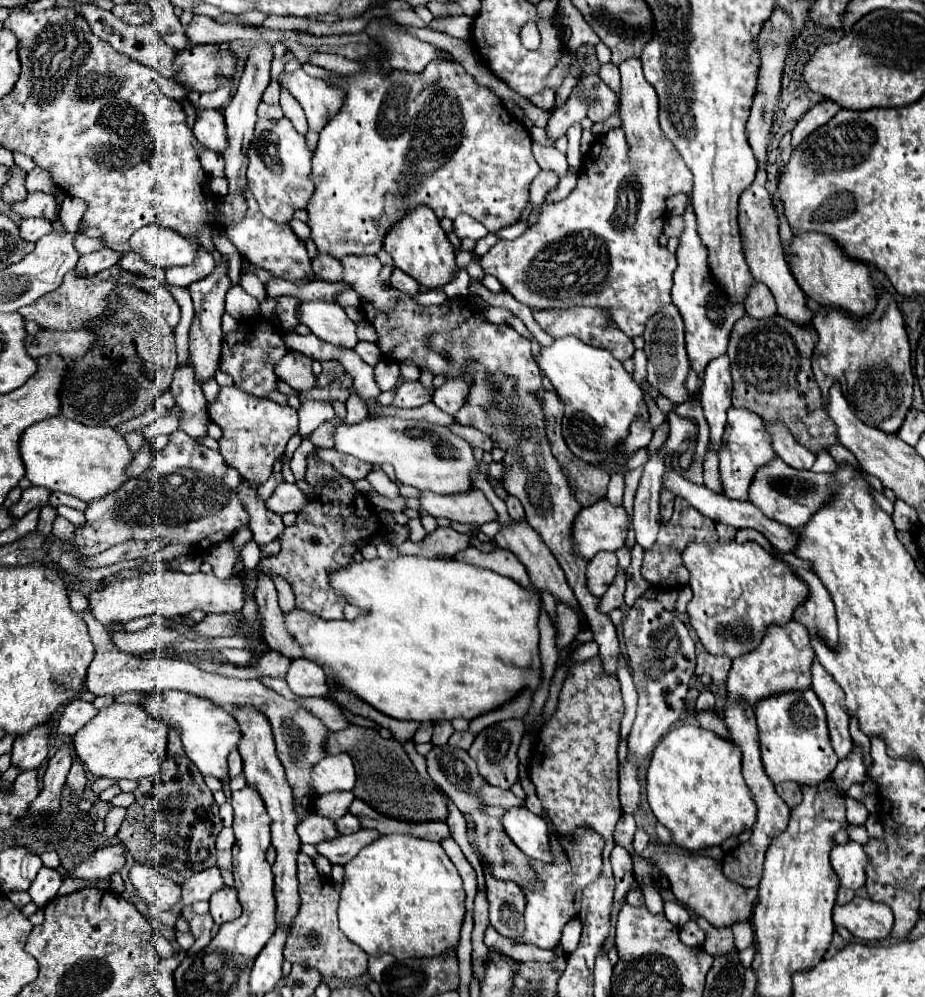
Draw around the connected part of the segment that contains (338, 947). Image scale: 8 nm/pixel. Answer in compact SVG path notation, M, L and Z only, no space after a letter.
M301 853L297 863L299 863L297 875L299 875L301 907L291 923L291 931L285 943L285 959L291 963L299 961L315 967L323 975L323 979L331 977L351 979L363 975L367 971L367 955L355 943L351 943L337 925L339 895L333 891L333 881L317 873L311 857Z

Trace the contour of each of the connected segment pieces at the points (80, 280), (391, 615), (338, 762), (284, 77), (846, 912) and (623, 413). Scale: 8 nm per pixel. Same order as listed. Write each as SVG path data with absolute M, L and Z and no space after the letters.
M119 265L95 273L91 277L79 277L75 271L69 271L59 289L39 297L35 303L21 307L19 313L25 321L35 321L41 329L55 329L55 331L75 331L83 329L87 321L107 313L107 293L113 289L115 283L133 283L139 289L147 289L151 293L151 277L139 277L129 271L123 271Z
M399 555L395 561L385 561L385 559L377 557L373 561L363 559L361 563L349 563L347 567L331 571L329 583L331 583L331 587L335 587L335 591L339 595L343 595L347 599L349 605L355 605L355 607L363 609L365 613L353 621L347 621L347 619L325 621L313 613L293 609L293 611L285 613L285 623L287 623L287 631L291 631L291 637L303 647L303 659L317 663L325 671L331 671L331 677L327 677L327 687L329 687L329 695L333 699L335 699L335 691L341 689L345 693L359 697L361 701L369 703L377 711L381 711L389 717L395 717L395 719L411 719L411 721L425 723L425 721L443 721L443 719L451 721L455 717L463 717L463 719L471 721L473 717L507 703L521 689L529 687L535 691L539 685L539 667L541 667L539 651L537 651L537 645L539 645L539 631L537 631L539 595L523 589L519 583L515 583L509 577L501 577L495 571L475 567L465 561L457 561L457 559L427 559L427 557L415 557L415 555Z
M347 753L323 757L311 769L311 791L313 795L351 791L355 785L355 767Z
M297 69L293 73L281 73L279 85L285 87L303 107L309 131L319 133L323 125L339 111L343 103L343 91L331 87L323 79L315 79L307 75L303 69Z
M855 897L833 909L833 923L837 927L845 927L857 939L879 941L891 933L893 911L883 903Z
M567 335L563 339L553 339L551 345L543 347L539 351L539 355L533 357L535 363L539 365L539 369L549 377L549 381L553 383L561 403L565 405L565 419L573 419L575 413L583 413L583 417L579 419L587 419L587 421L563 421L563 439L567 443L567 447L573 451L575 457L587 461L587 463L603 463L605 459L609 459L611 449L629 435L629 425L641 415L647 415L647 407L643 405L643 391L641 387L635 383L633 375L625 371L623 363L617 361L607 349L595 349L591 345L585 345L581 339L577 339L575 335Z

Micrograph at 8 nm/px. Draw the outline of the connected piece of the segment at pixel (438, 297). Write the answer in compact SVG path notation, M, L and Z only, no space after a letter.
M431 289L431 291L421 291L419 295L415 295L415 301L421 305L441 305L447 301L447 295L441 289Z

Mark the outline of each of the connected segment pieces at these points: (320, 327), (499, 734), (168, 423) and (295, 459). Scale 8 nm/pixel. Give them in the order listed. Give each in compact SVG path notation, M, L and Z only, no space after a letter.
M299 301L299 319L323 341L353 349L357 345L355 323L337 303Z
M509 719L509 721L501 721L497 725L491 725L489 729L483 729L471 749L469 749L469 755L471 759L477 763L477 769L479 773L483 775L483 779L489 783L489 785L495 785L495 787L501 787L501 789L511 789L519 777L519 759L517 759L517 747L519 747L519 741L521 737L525 735L525 723L523 719Z
M161 417L161 419L157 419L157 421L153 421L149 427L147 427L147 431L143 431L143 435L145 435L145 439L149 439L149 441L153 441L157 435L171 435L173 431L177 431L179 429L179 421L173 417Z
M309 436L302 439L300 446L294 452L290 462L291 470L297 480L305 479L306 472L306 457L308 453L314 449L313 444L309 440Z

